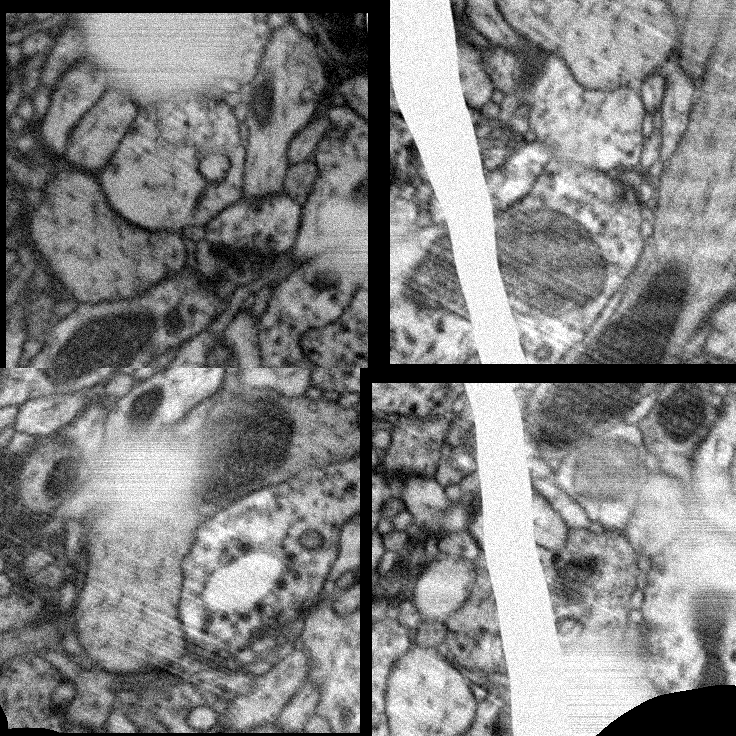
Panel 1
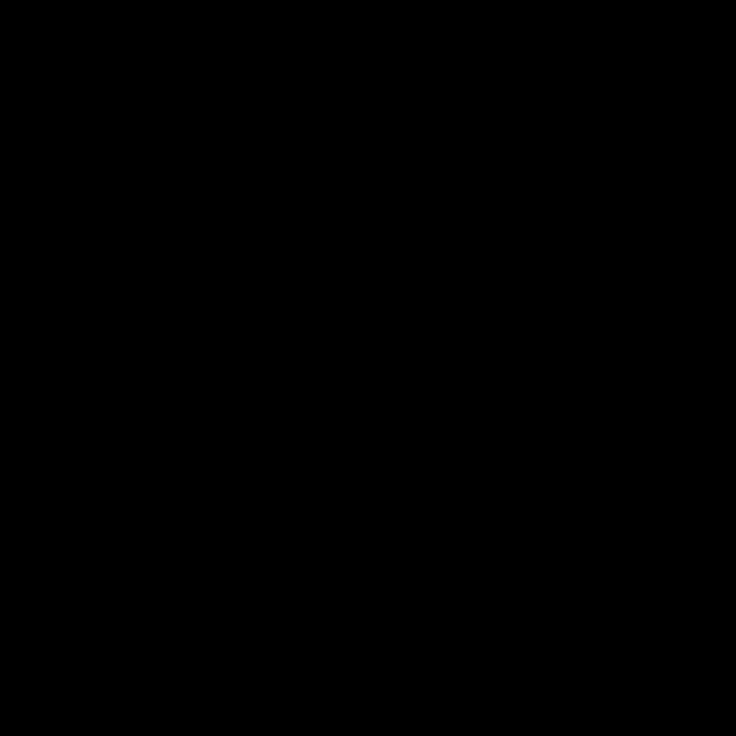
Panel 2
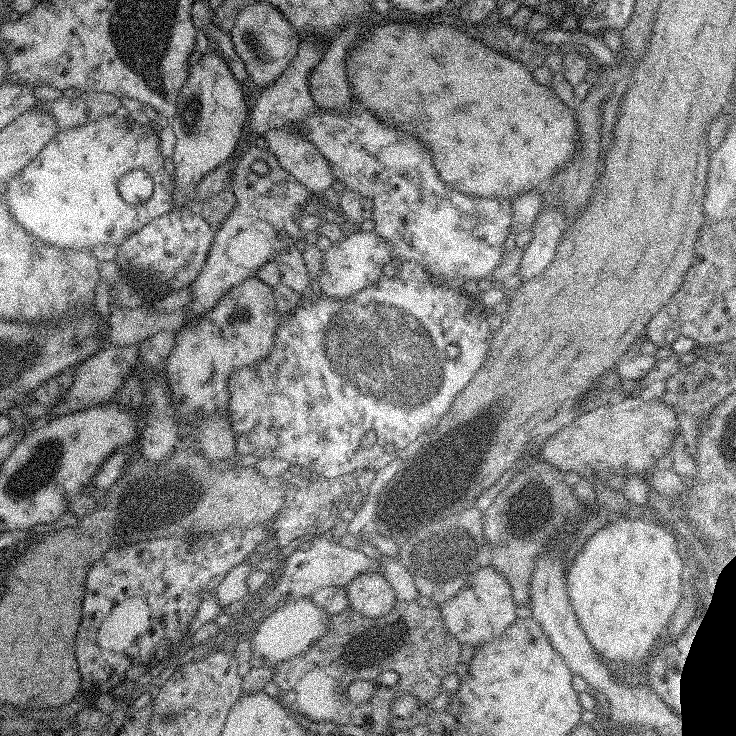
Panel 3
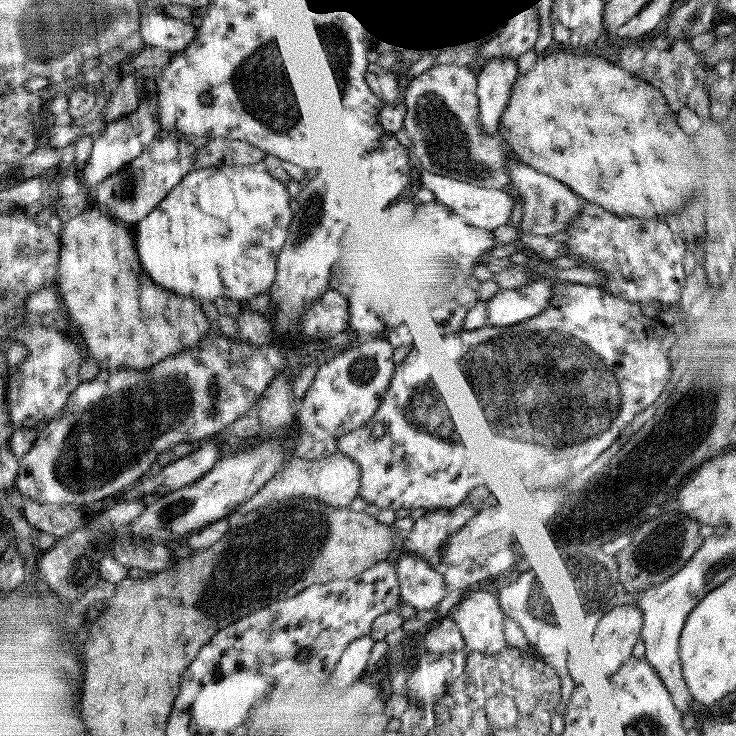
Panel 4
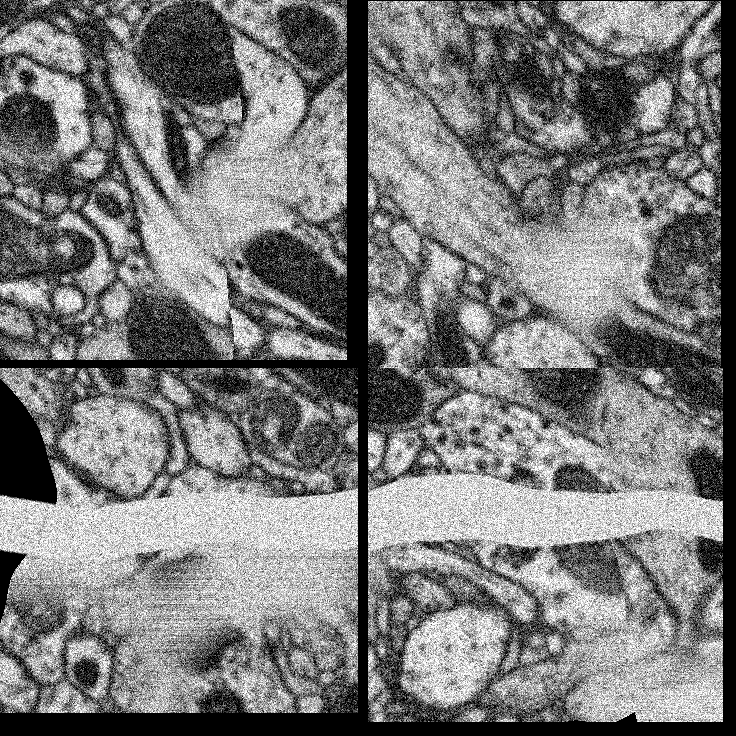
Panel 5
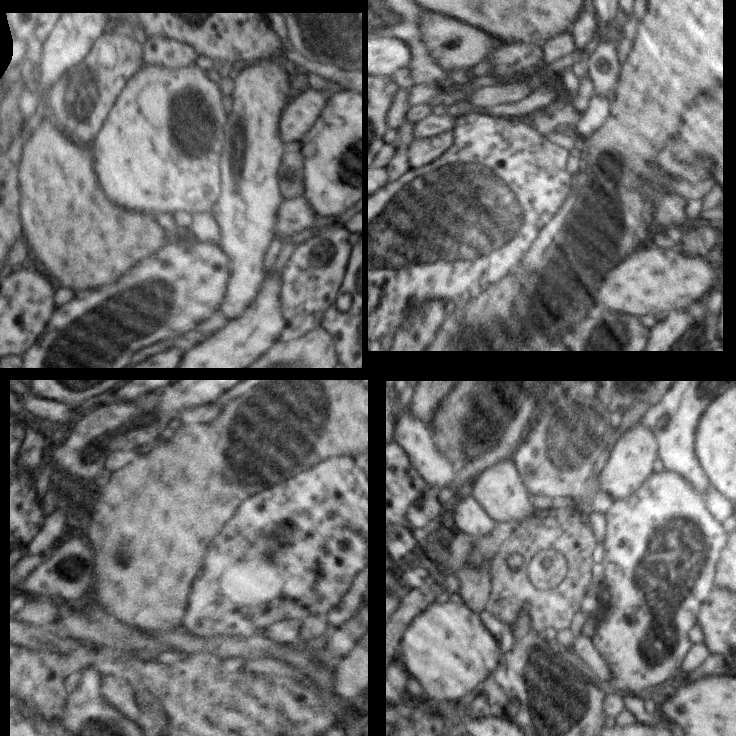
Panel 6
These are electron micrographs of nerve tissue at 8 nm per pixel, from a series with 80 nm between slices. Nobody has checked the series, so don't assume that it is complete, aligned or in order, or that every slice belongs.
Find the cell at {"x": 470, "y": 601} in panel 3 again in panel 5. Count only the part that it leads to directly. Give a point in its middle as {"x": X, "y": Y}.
{"x": 217, "y": 444}

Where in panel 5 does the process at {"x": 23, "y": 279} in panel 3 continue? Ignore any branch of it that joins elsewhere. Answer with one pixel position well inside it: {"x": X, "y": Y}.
{"x": 341, "y": 143}

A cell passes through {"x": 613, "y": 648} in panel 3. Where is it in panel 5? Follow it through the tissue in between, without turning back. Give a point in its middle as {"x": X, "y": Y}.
{"x": 120, "y": 443}

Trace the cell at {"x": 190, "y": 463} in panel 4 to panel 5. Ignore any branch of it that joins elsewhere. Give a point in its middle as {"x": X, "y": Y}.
{"x": 291, "y": 345}

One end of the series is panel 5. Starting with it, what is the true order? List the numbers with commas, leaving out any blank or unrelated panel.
5, 6, 4, 1, 3

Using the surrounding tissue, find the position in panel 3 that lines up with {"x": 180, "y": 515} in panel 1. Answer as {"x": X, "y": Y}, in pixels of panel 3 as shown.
{"x": 82, "y": 557}

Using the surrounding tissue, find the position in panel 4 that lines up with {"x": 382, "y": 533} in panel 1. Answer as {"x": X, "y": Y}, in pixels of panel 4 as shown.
{"x": 376, "y": 627}

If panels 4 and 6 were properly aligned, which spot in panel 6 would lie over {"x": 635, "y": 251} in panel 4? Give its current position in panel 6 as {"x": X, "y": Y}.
{"x": 529, "y": 83}

